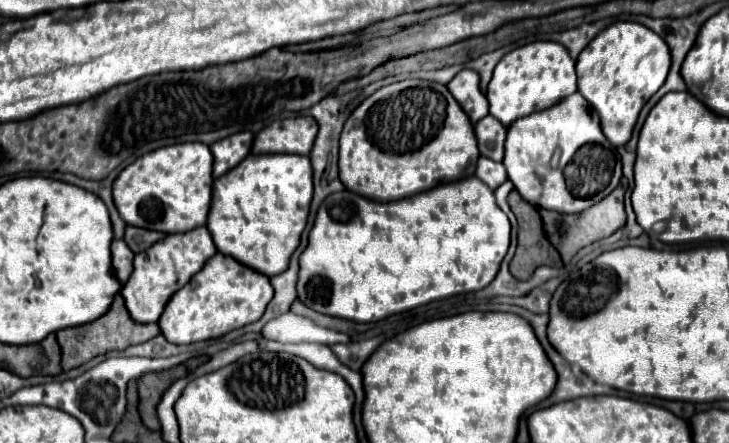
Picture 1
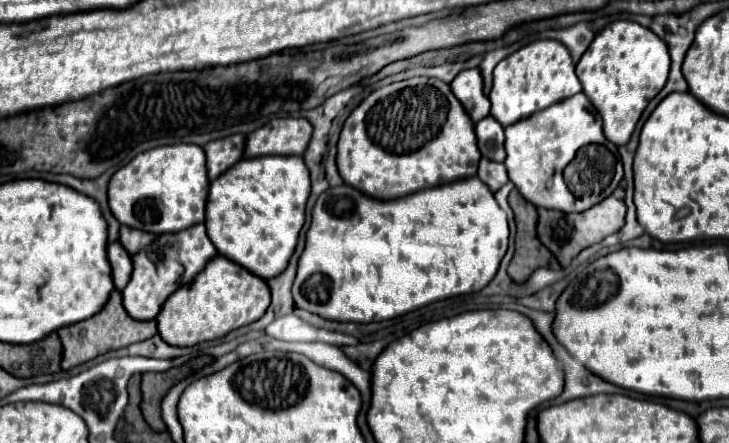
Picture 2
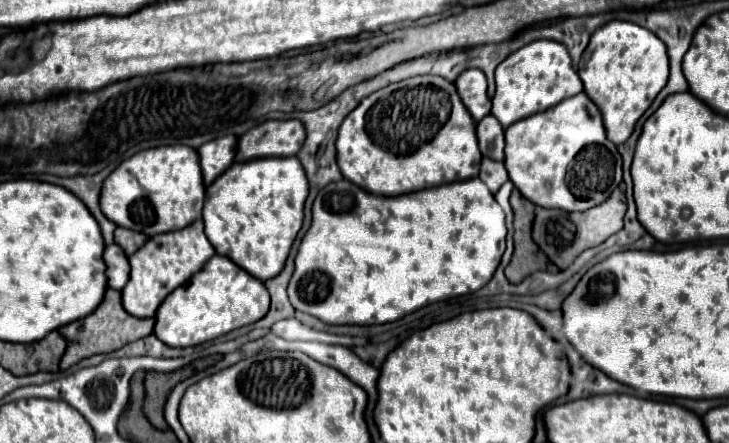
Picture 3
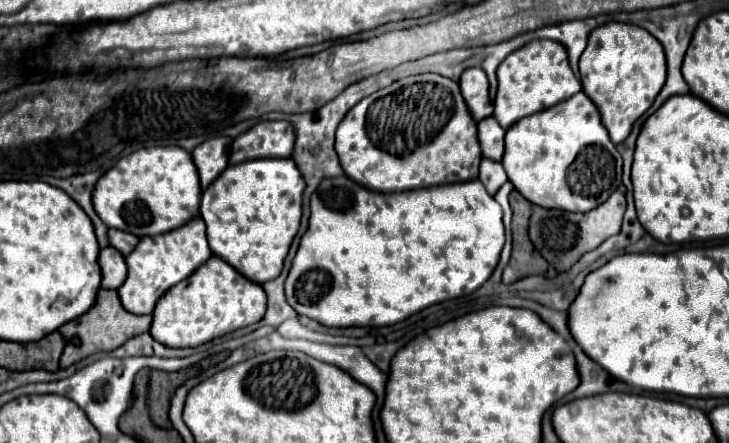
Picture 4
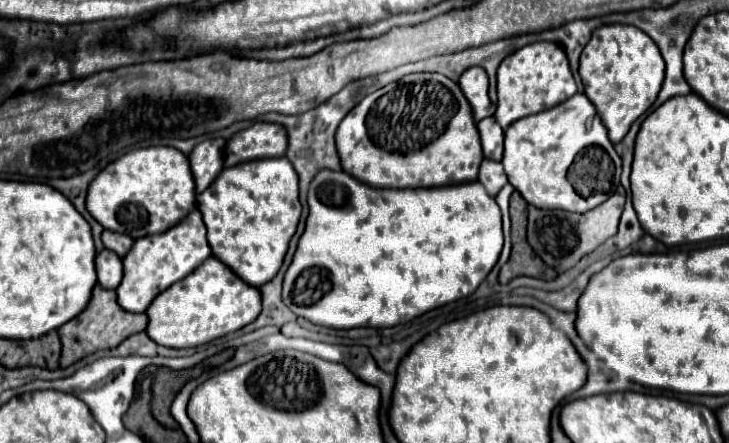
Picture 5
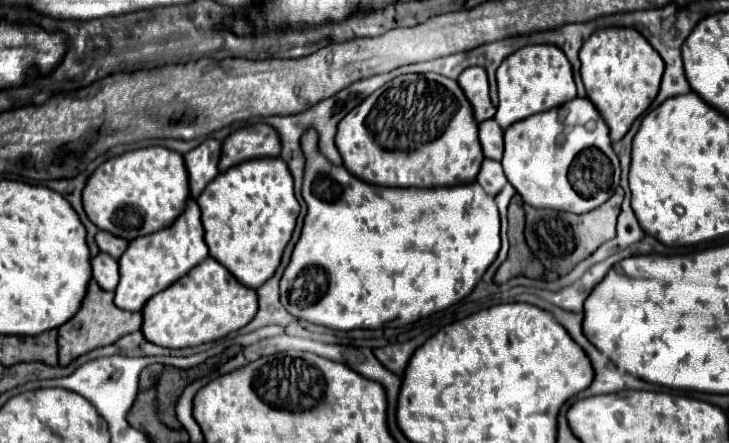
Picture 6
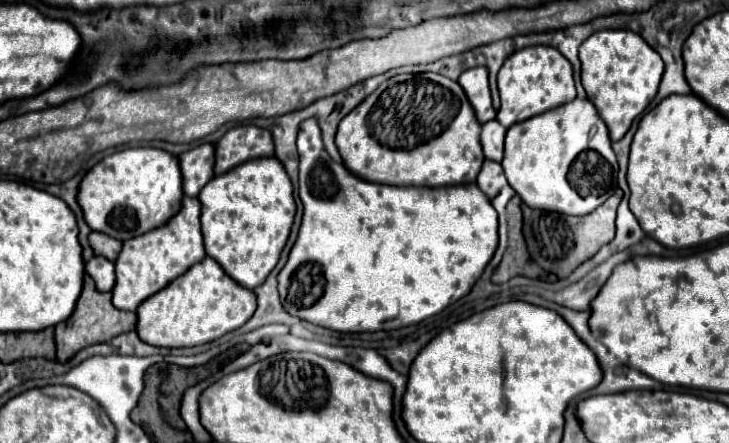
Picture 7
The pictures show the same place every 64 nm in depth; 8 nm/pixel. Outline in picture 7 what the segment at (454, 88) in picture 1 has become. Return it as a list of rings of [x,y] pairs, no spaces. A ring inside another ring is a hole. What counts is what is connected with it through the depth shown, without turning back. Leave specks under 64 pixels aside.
[[[480,66],[466,70],[458,78],[458,84],[464,88],[480,124],[486,124],[496,118],[496,110],[492,108],[492,98],[488,88],[488,68]]]

